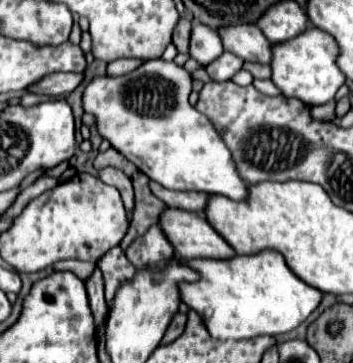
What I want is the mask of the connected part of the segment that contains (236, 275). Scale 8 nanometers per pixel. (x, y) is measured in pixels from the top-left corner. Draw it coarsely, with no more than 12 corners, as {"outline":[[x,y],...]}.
{"outline":[[279,251],[183,259],[213,339],[281,335],[321,293]]}

